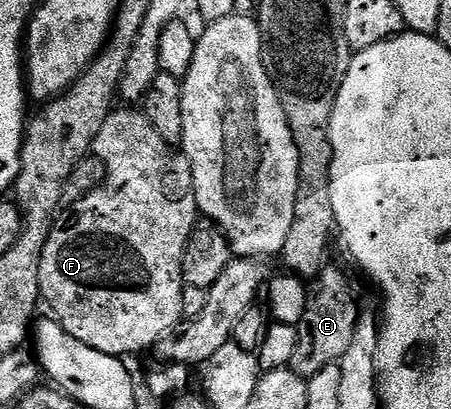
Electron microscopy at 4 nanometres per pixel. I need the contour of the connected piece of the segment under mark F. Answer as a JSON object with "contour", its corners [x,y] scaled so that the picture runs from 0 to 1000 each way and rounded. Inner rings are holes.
{"contour":[[[259,262],[251,267],[224,301],[224,320],[215,330],[206,357],[208,381],[224,389],[224,399],[237,413],[226,447],[202,472],[193,472],[175,491],[155,494],[157,511],[142,509],[120,533],[113,570],[95,606],[95,621],[86,636],[86,714],[100,746],[115,756],[120,773],[133,795],[162,819],[188,848],[206,848],[206,858],[224,858],[244,873],[279,875],[279,863],[308,863],[315,853],[333,856],[344,836],[355,834],[386,795],[408,782],[401,751],[401,721],[406,719],[406,665],[401,663],[401,633],[410,614],[410,594],[424,572],[424,557],[437,538],[437,504],[432,496],[432,460],[428,457],[428,418],[424,401],[390,357],[366,350],[348,320],[339,320],[339,301],[319,284],[315,269],[299,262]]]}

